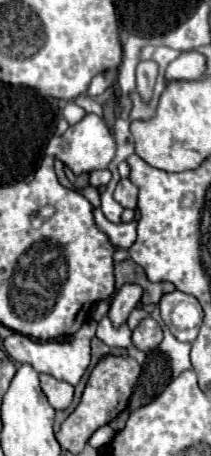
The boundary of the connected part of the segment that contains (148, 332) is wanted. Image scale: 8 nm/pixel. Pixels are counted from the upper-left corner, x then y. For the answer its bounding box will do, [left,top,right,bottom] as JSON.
[132,318,162,352]

